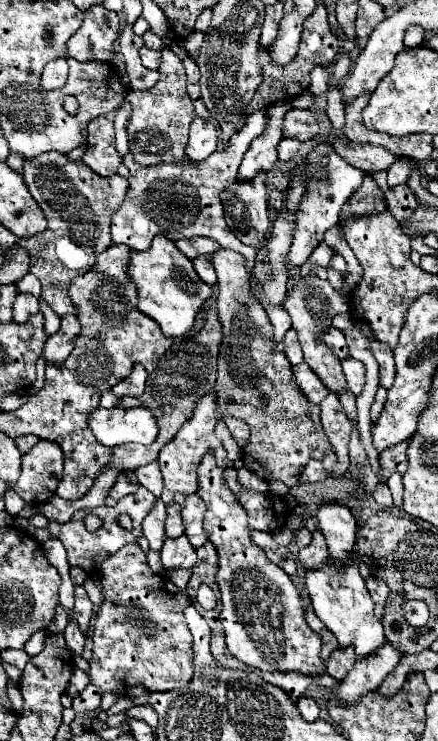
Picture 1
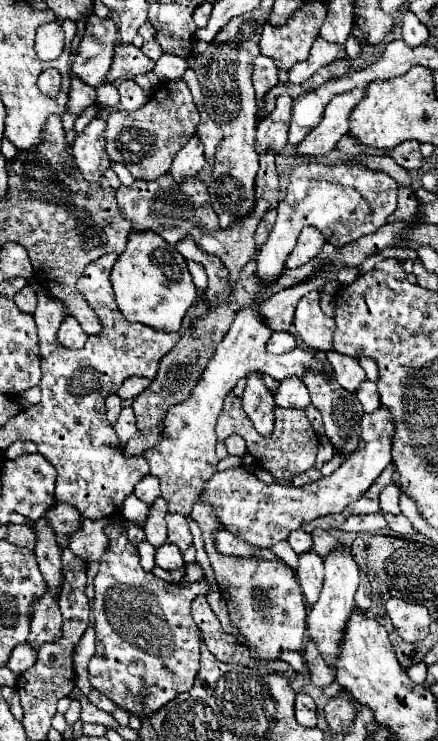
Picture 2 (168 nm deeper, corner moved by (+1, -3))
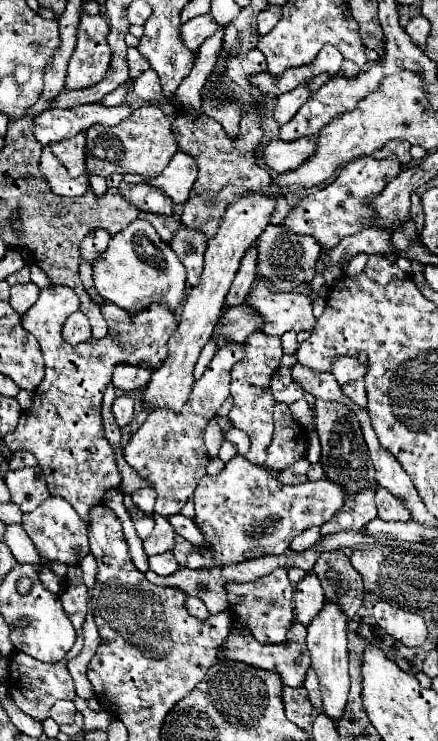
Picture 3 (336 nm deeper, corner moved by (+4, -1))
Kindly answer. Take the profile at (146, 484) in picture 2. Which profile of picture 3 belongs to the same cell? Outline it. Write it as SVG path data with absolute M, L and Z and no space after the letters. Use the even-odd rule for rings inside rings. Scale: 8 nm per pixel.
M143 487L143 489L137 489L133 495L131 495L133 503L137 507L141 507L141 511L145 513L153 513L153 507L155 507L155 499L157 499L157 493L153 487Z

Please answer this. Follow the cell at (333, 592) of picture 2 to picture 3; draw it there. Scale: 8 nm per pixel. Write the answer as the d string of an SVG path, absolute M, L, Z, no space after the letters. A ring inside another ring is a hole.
M325 599L321 611L307 625L307 649L311 653L311 667L315 669L323 695L325 715L339 719L343 715L349 695L349 673L347 673L347 615L337 601Z

